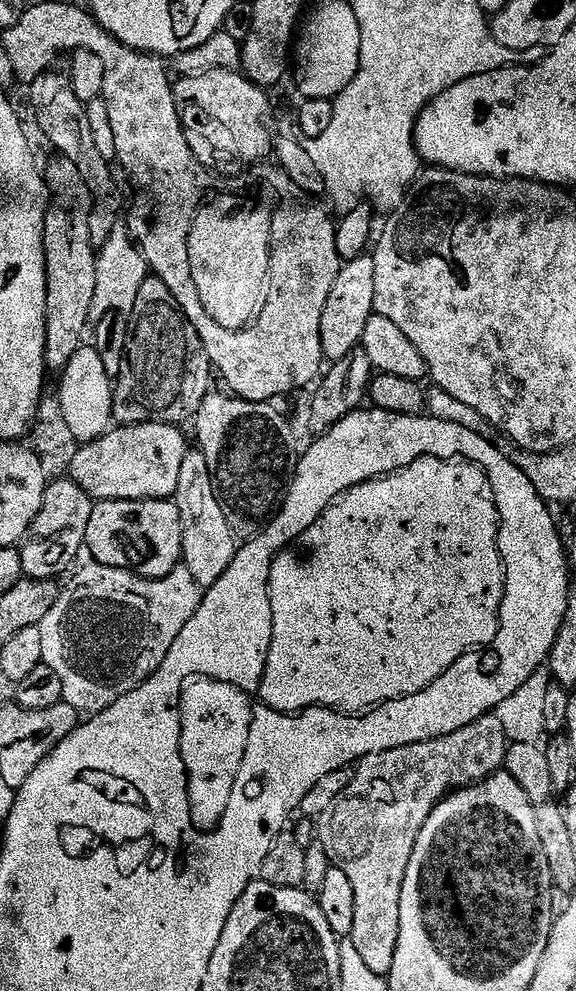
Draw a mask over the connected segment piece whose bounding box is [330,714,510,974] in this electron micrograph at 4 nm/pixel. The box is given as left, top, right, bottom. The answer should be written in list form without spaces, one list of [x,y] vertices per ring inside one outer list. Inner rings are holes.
[[[489,714],[478,718],[474,722],[470,722],[470,726],[462,726],[462,730],[454,730],[452,734],[446,734],[440,738],[434,738],[424,742],[410,743],[406,747],[396,747],[386,751],[372,752],[365,759],[359,761],[350,786],[337,798],[335,804],[330,809],[330,817],[332,816],[332,846],[330,845],[330,848],[332,852],[333,850],[336,851],[336,856],[340,859],[337,861],[348,869],[348,874],[352,878],[352,889],[356,895],[356,907],[351,913],[351,916],[353,915],[352,936],[360,943],[358,955],[368,968],[373,968],[373,970],[381,974],[391,973],[395,950],[398,946],[398,934],[400,933],[400,899],[402,898],[402,886],[406,878],[406,870],[410,868],[410,858],[416,855],[418,834],[422,830],[424,821],[430,818],[430,814],[440,805],[440,801],[445,796],[455,792],[458,788],[467,788],[469,784],[476,784],[479,780],[484,780],[488,776],[491,776],[492,773],[501,771],[505,767],[508,759],[509,747],[510,741],[506,730],[502,726],[502,718],[498,718],[494,714]]]

